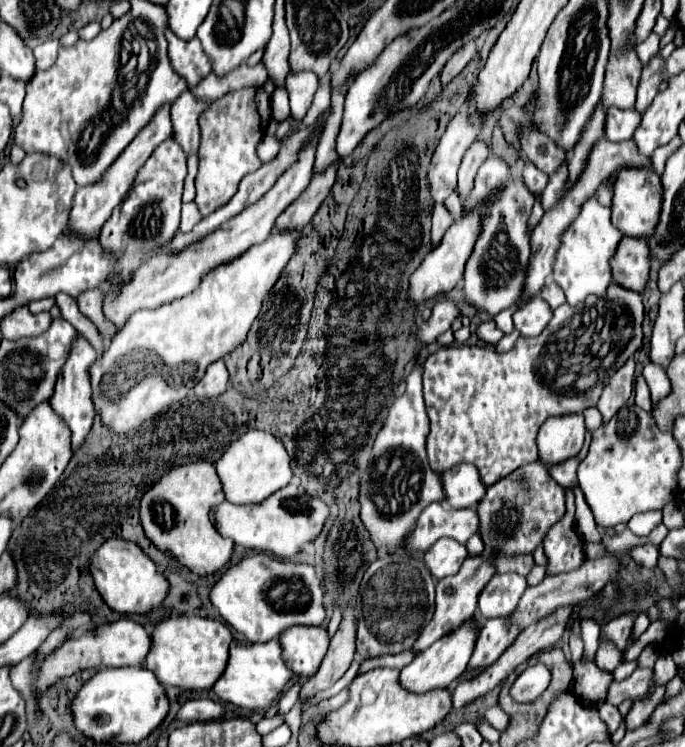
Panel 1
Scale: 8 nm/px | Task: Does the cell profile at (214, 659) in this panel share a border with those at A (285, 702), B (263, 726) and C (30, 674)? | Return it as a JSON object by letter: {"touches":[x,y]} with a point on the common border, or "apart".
{"A":"apart","B":"apart","C":{"touches":[149,649]}}

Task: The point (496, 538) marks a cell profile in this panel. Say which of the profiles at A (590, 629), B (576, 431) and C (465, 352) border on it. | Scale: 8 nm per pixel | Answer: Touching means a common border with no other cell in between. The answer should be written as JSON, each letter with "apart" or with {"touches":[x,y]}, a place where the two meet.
{"A":"apart","B":{"touches":[543,463]},"C":{"touches":[512,472]}}

